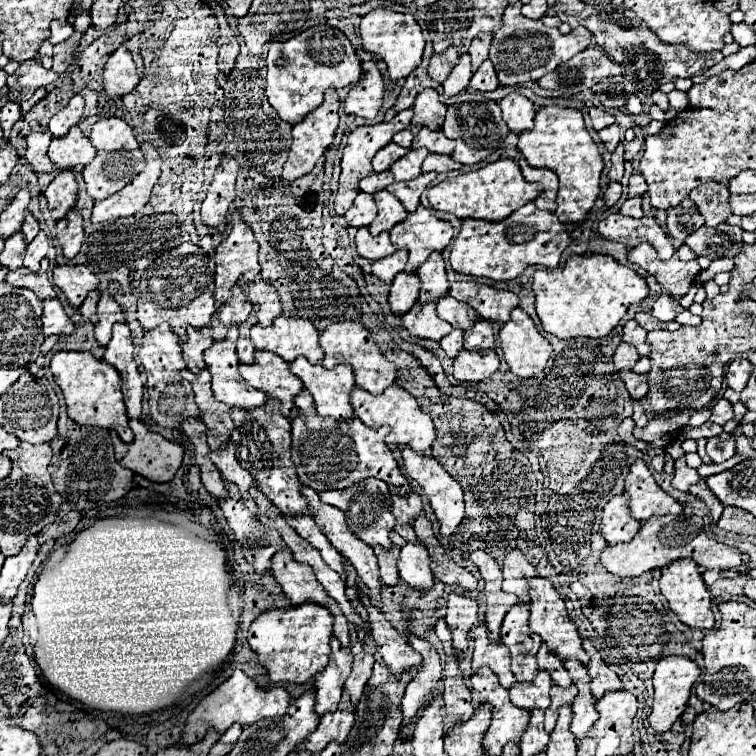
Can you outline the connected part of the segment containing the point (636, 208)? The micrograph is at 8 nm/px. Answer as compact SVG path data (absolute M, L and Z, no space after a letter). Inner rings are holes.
M636 196L636 198L628 198L624 204L622 204L622 208L620 208L620 212L624 214L624 216L632 216L632 218L642 218L644 216L644 212L642 212L642 198L640 196Z

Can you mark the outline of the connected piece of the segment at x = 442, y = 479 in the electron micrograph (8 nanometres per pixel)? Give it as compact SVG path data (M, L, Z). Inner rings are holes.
M410 446L402 448L402 460L404 460L404 470L410 478L414 478L424 494L428 496L430 500L430 506L440 522L440 534L444 536L450 536L456 532L458 524L462 522L464 518L464 492L462 492L462 486L440 466L440 462L432 456L424 456L424 454L416 454L414 450L410 450Z

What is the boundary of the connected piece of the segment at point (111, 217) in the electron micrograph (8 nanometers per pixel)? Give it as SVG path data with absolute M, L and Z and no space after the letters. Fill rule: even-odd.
M142 142L140 150L142 150L144 160L146 160L144 170L130 184L126 184L126 188L122 188L114 196L110 196L106 200L100 200L100 202L94 202L92 218L90 218L92 224L114 222L122 216L132 216L134 212L138 212L150 200L152 186L160 176L162 158L150 142Z

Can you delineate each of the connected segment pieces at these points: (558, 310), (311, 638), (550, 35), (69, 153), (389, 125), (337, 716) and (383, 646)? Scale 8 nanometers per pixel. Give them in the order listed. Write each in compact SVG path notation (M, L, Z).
M572 254L560 274L542 274L542 270L536 270L532 288L542 328L562 340L608 336L622 320L628 306L638 304L648 296L648 284L644 278L632 268L602 254Z
M304 602L292 608L272 608L262 612L248 630L248 644L258 654L262 666L268 668L270 682L294 682L304 684L322 672L330 656L332 638L332 614L324 606Z
M520 4L508 6L502 20L504 24L496 32L490 48L490 60L498 72L498 80L502 86L522 86L530 80L542 78L556 66L568 62L568 58L572 58L574 54L586 50L592 40L592 34L582 26L564 36L558 32L558 28L548 28L542 20L526 18L520 14Z
M74 126L64 138L54 138L48 156L54 162L58 170L72 170L76 166L86 166L94 160L94 146L92 142L82 134L78 126Z
M402 110L398 112L390 122L380 122L380 124L370 124L370 126L360 126L356 128L350 136L348 136L348 142L346 142L346 148L344 148L344 156L342 156L342 174L340 174L340 188L338 188L338 194L336 194L336 202L334 202L334 210L336 214L344 214L354 198L360 194L360 186L358 182L362 178L366 178L368 174L372 174L372 158L374 154L384 148L386 144L392 142L392 136L400 130L406 130L410 128L410 120L412 120L412 110Z
M344 694L342 702L338 706L336 712L326 712L318 724L318 728L306 736L304 740L304 748L312 754L320 754L326 744L330 740L338 740L338 742L346 742L346 736L354 724L354 706L350 702L350 698Z
M362 594L362 604L366 604L370 614L370 626L372 636L378 644L378 654L384 658L388 668L398 676L406 670L416 670L422 664L422 658L418 652L414 652L412 646L408 646L408 640L396 632L396 628L384 618L384 614L368 602L366 594Z

